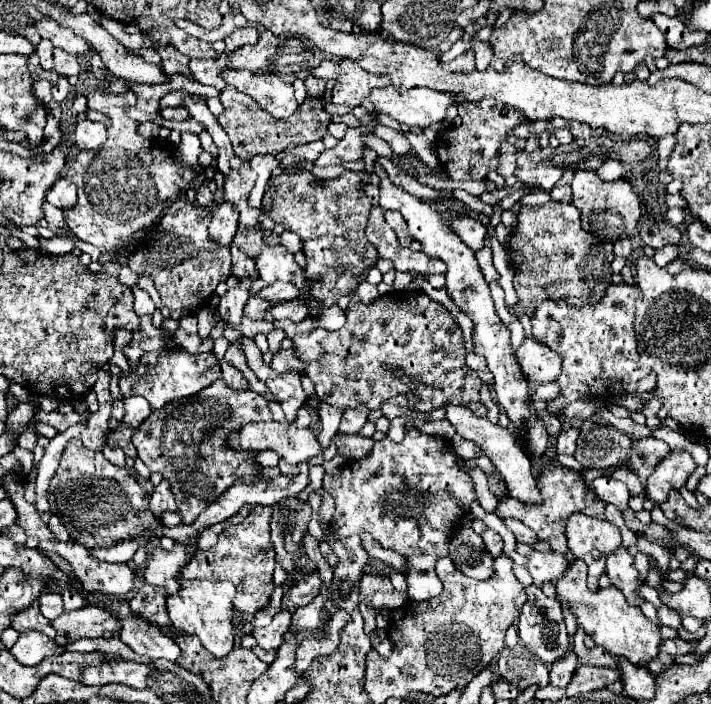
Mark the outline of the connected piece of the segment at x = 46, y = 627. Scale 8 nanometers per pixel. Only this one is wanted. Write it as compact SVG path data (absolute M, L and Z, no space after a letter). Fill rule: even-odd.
M39 601L31 603L27 609L19 611L13 621L11 621L11 627L15 627L17 631L27 631L27 629L33 629L33 631L41 631L45 633L47 637L55 637L55 629L51 627L51 621L43 617L43 613L39 611Z

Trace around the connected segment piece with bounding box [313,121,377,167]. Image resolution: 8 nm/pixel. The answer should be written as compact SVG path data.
M371 121L367 125L361 125L357 129L347 129L345 135L339 139L339 143L333 149L325 149L319 159L313 161L315 167L327 167L327 165L339 165L347 161L357 161L363 155L363 133L371 133L371 129L377 125L377 121Z

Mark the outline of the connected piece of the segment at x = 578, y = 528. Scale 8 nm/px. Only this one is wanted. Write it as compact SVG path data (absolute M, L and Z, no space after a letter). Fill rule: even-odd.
M571 513L565 525L567 547L589 567L587 585L591 591L599 589L599 577L605 573L605 555L621 545L621 535L615 525L589 517L583 513Z

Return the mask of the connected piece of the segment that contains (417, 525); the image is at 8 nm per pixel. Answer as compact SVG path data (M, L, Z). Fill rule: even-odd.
M409 429L401 443L381 439L375 443L373 451L367 457L348 462L337 475L325 475L323 489L335 501L335 515L333 521L329 523L329 535L341 541L351 535L369 533L381 547L395 549L397 553L401 553L409 561L407 571L409 601L427 601L441 593L443 585L435 573L435 561L447 555L449 537L453 529L461 523L461 517L469 513L469 505L475 499L471 477L461 471L461 461L447 439L423 435L419 429ZM447 491L455 491L453 499L449 497Z

